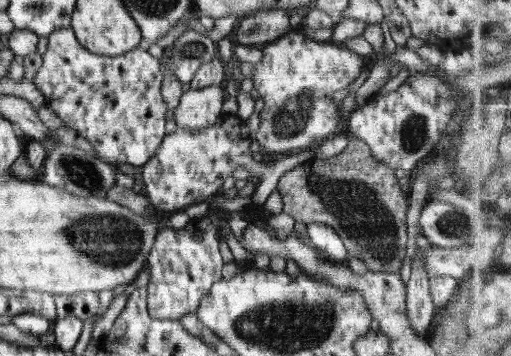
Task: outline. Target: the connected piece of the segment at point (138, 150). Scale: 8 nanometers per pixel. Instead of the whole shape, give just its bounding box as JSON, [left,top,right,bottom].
[33,26,167,172]

